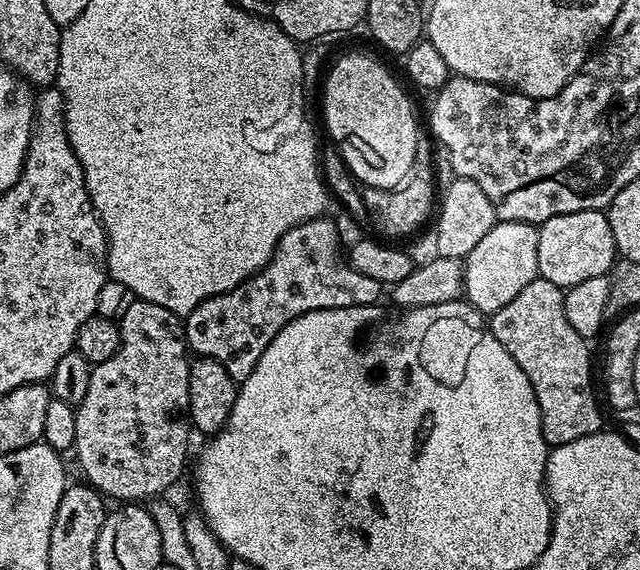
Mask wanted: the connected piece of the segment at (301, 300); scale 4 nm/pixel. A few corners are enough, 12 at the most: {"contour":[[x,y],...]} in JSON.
{"contour":[[329,217],[184,316],[188,350],[238,381],[315,309],[373,307]]}

